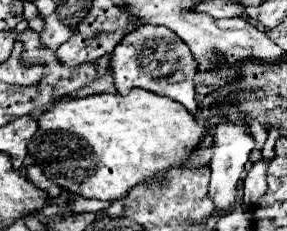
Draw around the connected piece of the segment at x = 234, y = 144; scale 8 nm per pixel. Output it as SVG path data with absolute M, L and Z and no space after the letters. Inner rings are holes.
M223 120L215 128L213 140L215 140L215 154L213 154L211 162L209 162L209 168L211 168L209 194L211 194L211 200L213 200L216 209L228 210L236 203L237 182L241 178L241 172L245 170L245 164L249 160L249 154L255 148L255 140L247 134L245 126L239 126L239 124L227 122L227 120Z

